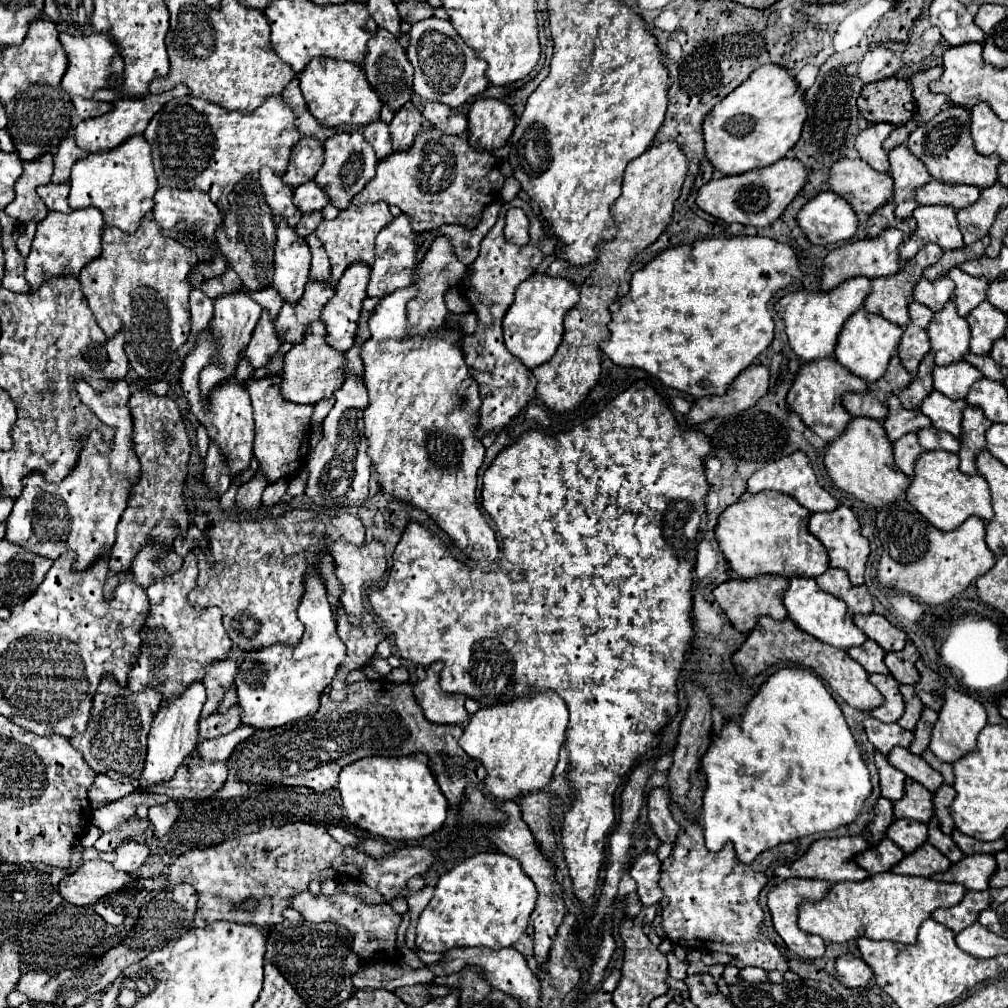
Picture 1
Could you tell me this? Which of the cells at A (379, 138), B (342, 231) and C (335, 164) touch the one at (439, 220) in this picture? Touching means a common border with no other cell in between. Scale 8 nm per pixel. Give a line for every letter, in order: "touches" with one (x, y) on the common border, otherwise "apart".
A: touches (385, 158)
B: touches (370, 204)
C: touches (367, 182)

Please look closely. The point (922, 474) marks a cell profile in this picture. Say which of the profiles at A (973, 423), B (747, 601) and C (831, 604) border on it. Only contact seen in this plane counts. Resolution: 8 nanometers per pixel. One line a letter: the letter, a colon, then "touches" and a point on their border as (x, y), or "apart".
A: touches (960, 469)
B: apart
C: apart

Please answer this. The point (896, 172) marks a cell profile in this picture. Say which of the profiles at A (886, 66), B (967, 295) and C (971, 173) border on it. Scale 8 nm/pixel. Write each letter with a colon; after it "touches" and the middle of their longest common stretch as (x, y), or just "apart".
A: apart
B: apart
C: touches (919, 159)

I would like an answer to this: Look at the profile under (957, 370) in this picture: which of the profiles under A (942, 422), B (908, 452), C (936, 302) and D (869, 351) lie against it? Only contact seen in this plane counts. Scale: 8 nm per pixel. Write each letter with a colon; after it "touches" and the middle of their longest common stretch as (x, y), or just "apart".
A: touches (947, 396)
B: apart
C: apart
D: apart

